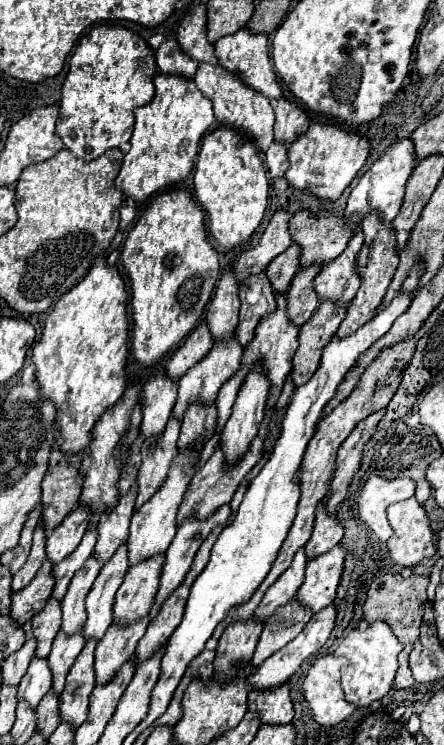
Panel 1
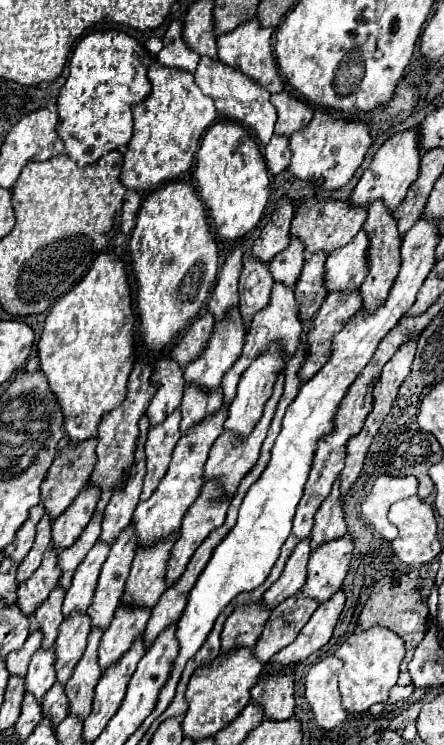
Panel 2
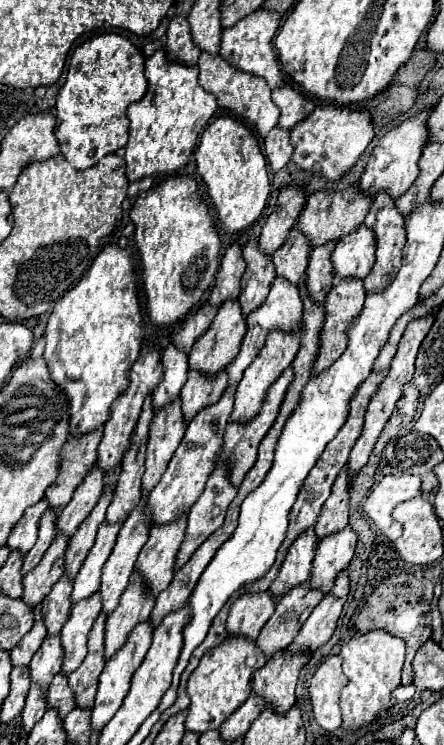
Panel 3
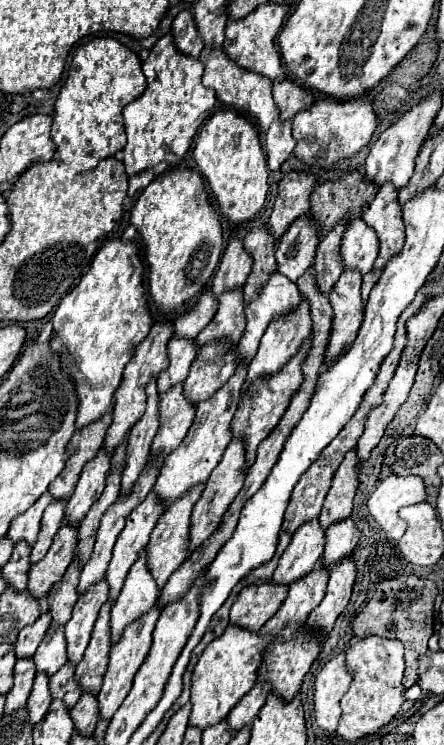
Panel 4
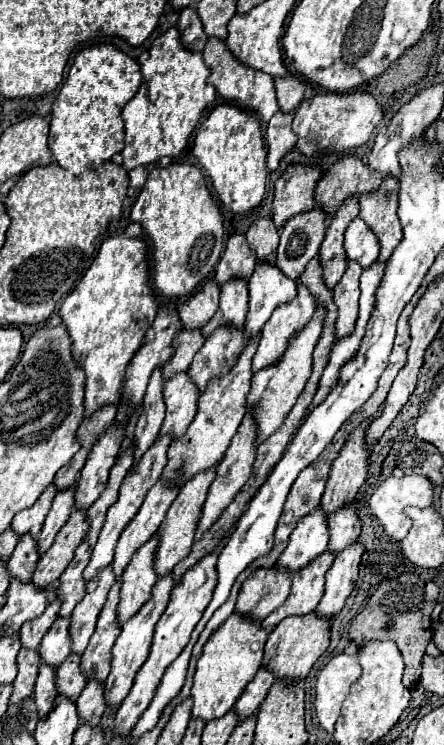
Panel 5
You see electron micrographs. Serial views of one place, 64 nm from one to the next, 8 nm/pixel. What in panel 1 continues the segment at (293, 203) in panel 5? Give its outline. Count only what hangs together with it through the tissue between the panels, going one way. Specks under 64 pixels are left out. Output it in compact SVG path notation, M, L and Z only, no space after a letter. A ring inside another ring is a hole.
M278 208L274 212L274 216L270 218L258 246L240 254L240 258L234 264L234 274L236 274L238 282L264 270L278 254L282 254L292 244L292 238L288 232L290 216L292 214L288 210Z

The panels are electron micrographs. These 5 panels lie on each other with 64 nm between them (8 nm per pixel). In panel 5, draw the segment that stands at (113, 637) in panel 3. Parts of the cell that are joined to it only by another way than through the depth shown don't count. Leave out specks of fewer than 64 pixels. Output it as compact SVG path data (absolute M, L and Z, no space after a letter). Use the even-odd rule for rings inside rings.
M156 534L138 548L132 556L128 568L122 576L122 590L120 590L120 604L118 604L118 620L124 624L130 620L142 604L152 596L152 586L156 582L156 572L152 572L152 560L156 552Z

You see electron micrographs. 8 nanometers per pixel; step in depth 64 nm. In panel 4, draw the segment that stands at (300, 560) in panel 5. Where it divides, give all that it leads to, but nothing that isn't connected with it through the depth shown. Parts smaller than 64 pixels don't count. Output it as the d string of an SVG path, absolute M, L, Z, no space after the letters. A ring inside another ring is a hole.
M318 520L302 524L292 536L288 548L278 560L272 580L276 584L292 584L300 576L306 576L322 558L324 552L324 530Z

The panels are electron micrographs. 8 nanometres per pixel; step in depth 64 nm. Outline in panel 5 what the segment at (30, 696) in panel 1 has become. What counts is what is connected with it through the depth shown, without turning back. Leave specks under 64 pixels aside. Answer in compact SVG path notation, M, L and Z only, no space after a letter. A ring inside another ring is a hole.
M56 618L56 622L50 626L50 630L46 632L38 648L42 662L50 666L60 666L66 660L66 656L70 654L68 652L70 642L72 640L68 640L68 620Z

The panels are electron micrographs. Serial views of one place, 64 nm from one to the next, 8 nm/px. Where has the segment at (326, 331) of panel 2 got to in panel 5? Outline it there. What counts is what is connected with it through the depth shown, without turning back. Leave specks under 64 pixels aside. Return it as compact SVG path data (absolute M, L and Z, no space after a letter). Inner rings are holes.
M350 260L342 280L334 286L334 302L338 306L336 338L342 338L354 330L356 316L358 316L358 296L360 296L358 280L360 280L360 274L362 274L360 264Z

